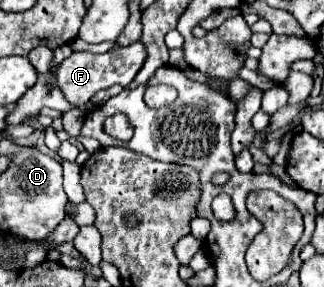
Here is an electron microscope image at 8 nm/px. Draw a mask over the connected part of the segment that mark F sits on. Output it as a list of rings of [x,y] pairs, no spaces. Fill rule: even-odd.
[[[136,41],[128,47],[114,47],[104,55],[92,55],[92,53],[72,53],[56,71],[56,85],[60,85],[66,101],[74,107],[82,107],[86,105],[92,95],[100,89],[108,89],[116,83],[128,87],[130,81],[136,77],[136,73],[142,69],[144,61],[146,61],[148,53],[146,53],[146,45],[142,45],[142,41]]]

